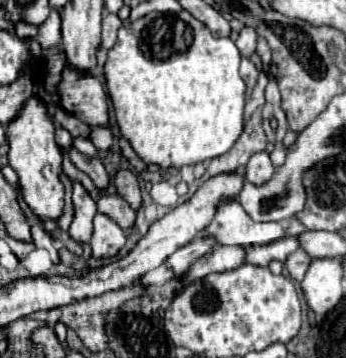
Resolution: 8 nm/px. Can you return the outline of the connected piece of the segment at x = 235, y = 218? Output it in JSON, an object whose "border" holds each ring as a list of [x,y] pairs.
{"border":[[[237,201],[221,205],[213,223],[203,233],[213,235],[219,241],[219,245],[267,245],[285,237],[285,229],[279,223],[253,223],[251,217],[241,207],[241,203]]]}

